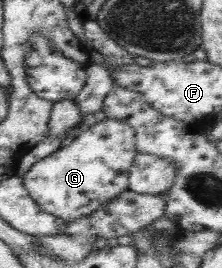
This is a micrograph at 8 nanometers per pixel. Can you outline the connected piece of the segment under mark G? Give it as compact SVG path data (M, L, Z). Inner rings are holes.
M110 116L93 126L86 126L76 137L63 144L53 154L39 159L23 175L23 184L29 197L39 205L41 211L61 218L63 221L79 220L95 212L102 203L107 203L128 190L130 168L138 153L135 133L134 128Z

